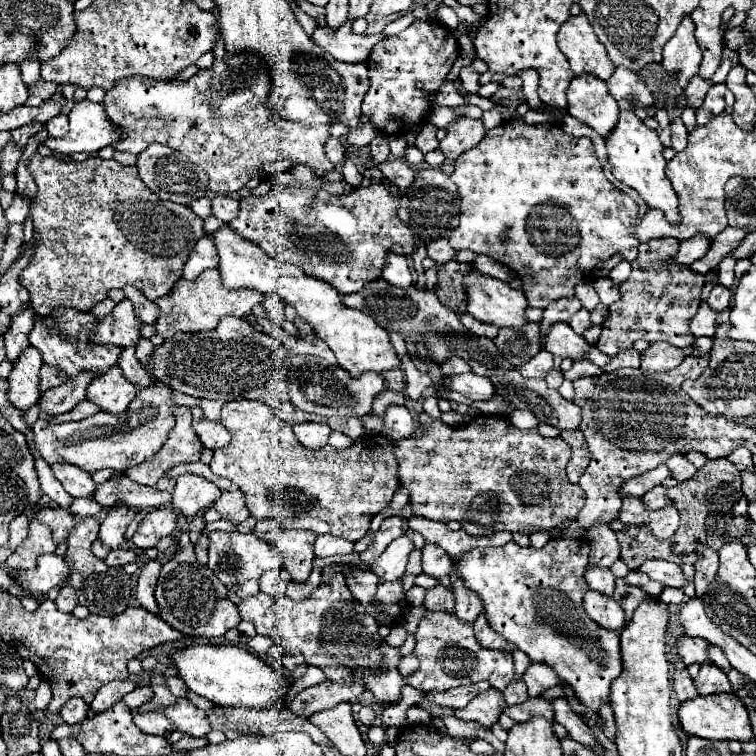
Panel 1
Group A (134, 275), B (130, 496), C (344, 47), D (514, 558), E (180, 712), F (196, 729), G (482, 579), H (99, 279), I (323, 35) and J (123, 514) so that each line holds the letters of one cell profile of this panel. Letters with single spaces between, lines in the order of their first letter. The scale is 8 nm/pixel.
A H
B
C I
D G
E F
J

